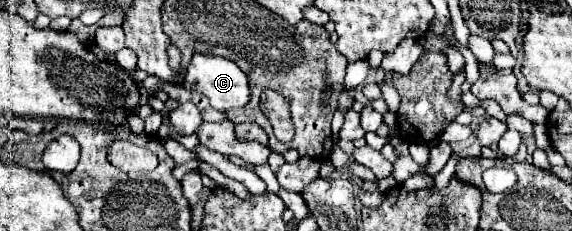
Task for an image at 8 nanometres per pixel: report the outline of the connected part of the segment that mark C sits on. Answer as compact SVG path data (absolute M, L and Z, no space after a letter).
M194 54L188 70L186 70L186 80L184 88L192 92L204 94L214 110L228 112L232 108L242 108L250 102L250 86L246 74L232 62L220 56L206 56L206 54Z

